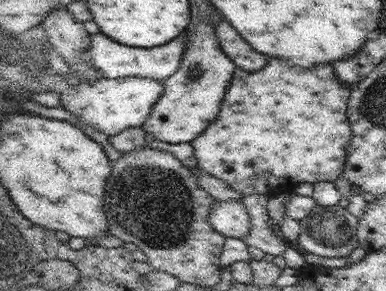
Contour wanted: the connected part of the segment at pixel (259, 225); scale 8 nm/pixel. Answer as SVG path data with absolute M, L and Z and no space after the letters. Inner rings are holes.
M256 194L244 198L243 202L252 215L253 222L253 229L245 239L246 243L260 248L268 256L273 257L286 254L290 244L270 216L270 210L268 210L270 199L271 196Z

